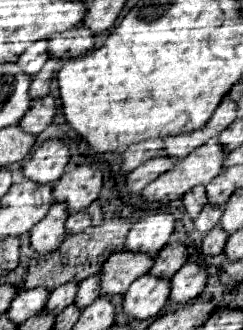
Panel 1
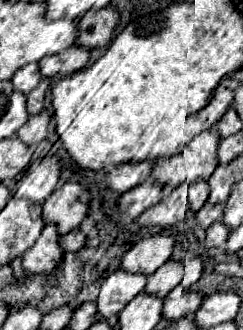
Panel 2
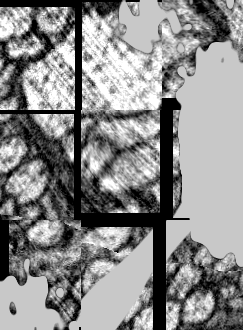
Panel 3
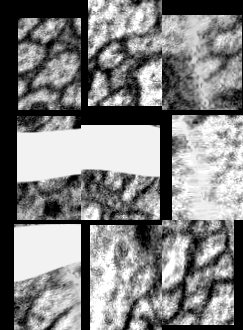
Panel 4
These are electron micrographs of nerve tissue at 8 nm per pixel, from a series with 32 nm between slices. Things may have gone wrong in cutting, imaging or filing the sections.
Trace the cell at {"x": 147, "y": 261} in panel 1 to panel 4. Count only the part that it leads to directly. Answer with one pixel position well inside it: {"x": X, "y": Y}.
{"x": 52, "y": 304}

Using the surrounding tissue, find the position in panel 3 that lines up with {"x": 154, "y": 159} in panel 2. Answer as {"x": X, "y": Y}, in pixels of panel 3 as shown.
{"x": 101, "y": 113}

